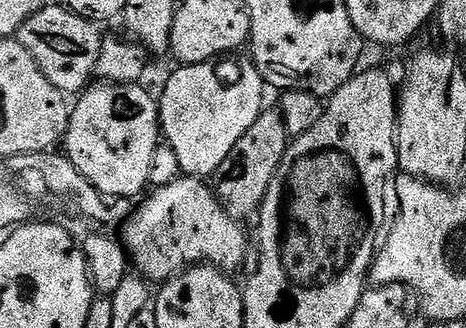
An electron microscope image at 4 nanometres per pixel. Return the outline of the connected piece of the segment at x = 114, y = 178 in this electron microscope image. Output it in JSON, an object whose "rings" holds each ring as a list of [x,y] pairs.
{"rings":[[[94,83],[76,97],[69,113],[63,152],[106,198],[137,198],[150,187],[151,158],[159,143],[159,104],[154,93],[141,87],[145,86]]]}

